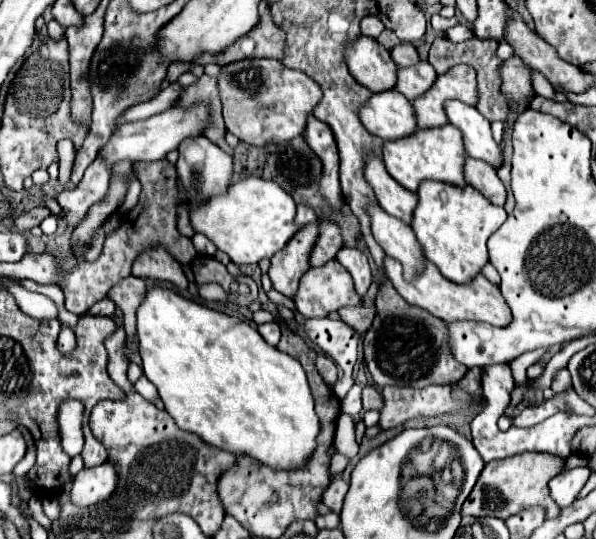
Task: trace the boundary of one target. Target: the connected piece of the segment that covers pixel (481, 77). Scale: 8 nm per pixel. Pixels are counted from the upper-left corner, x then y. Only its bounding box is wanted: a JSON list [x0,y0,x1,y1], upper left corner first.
[428,36,508,122]

